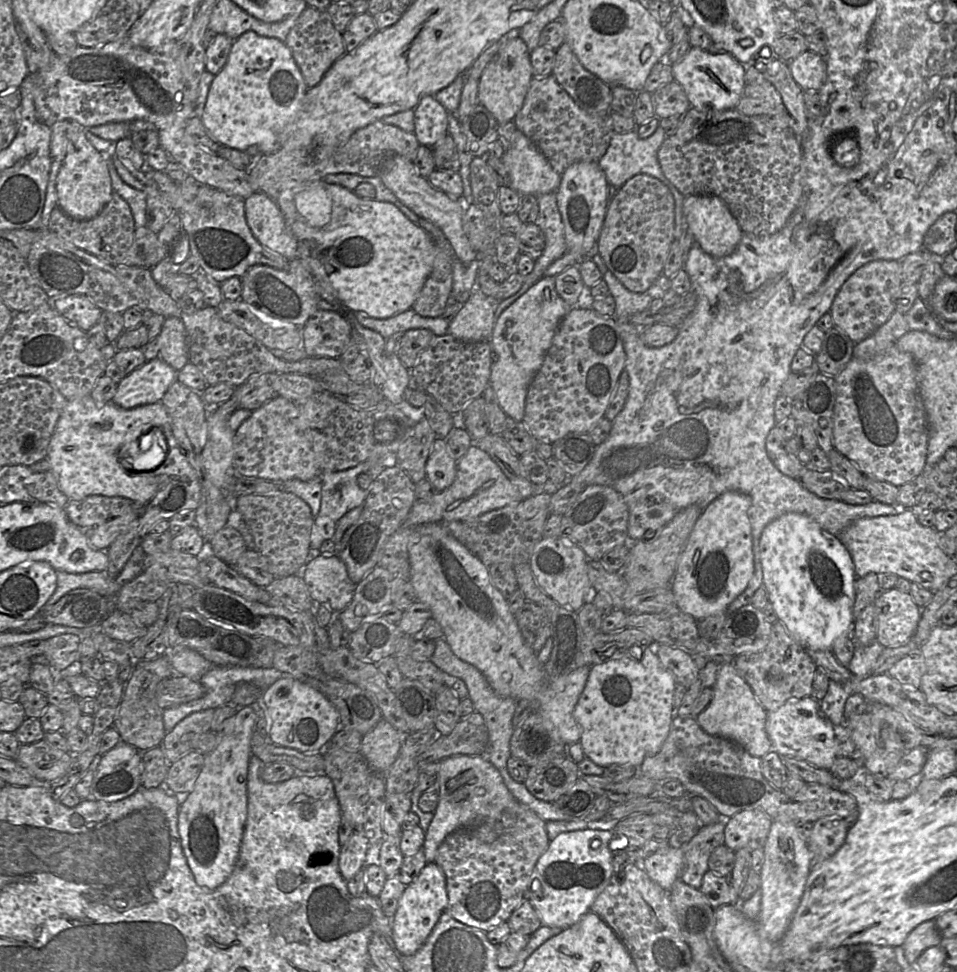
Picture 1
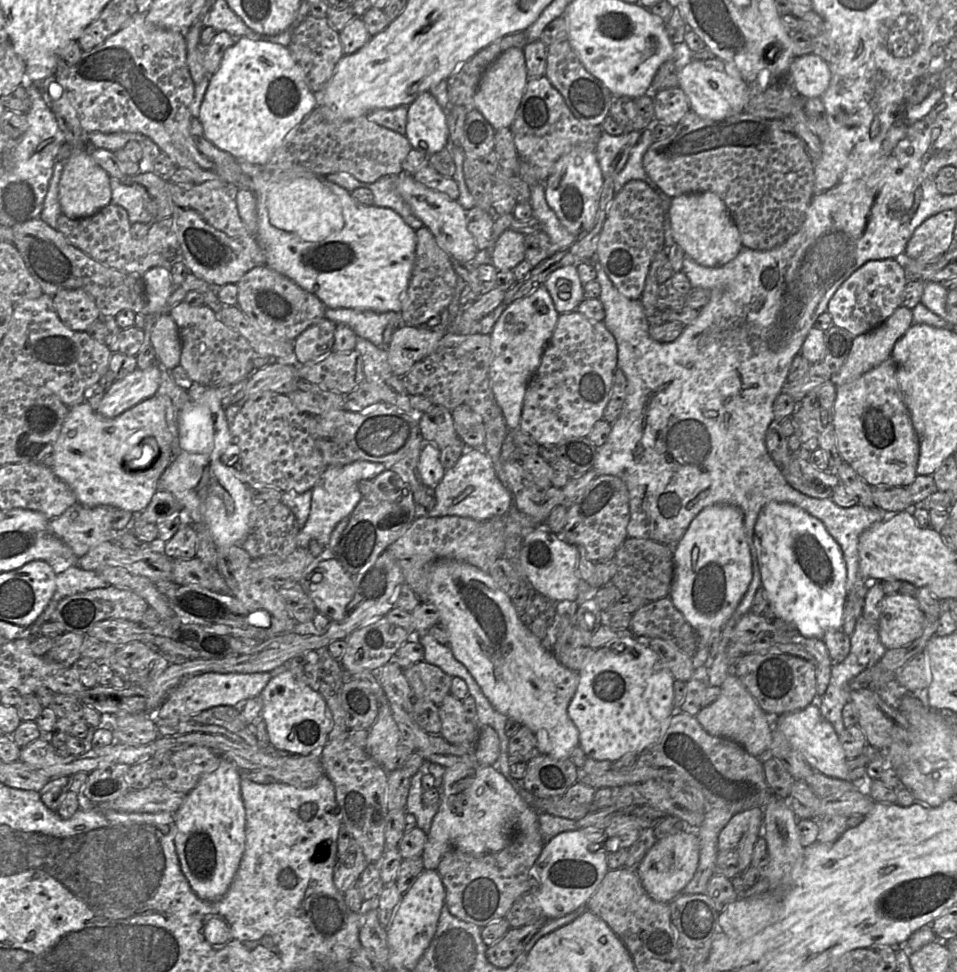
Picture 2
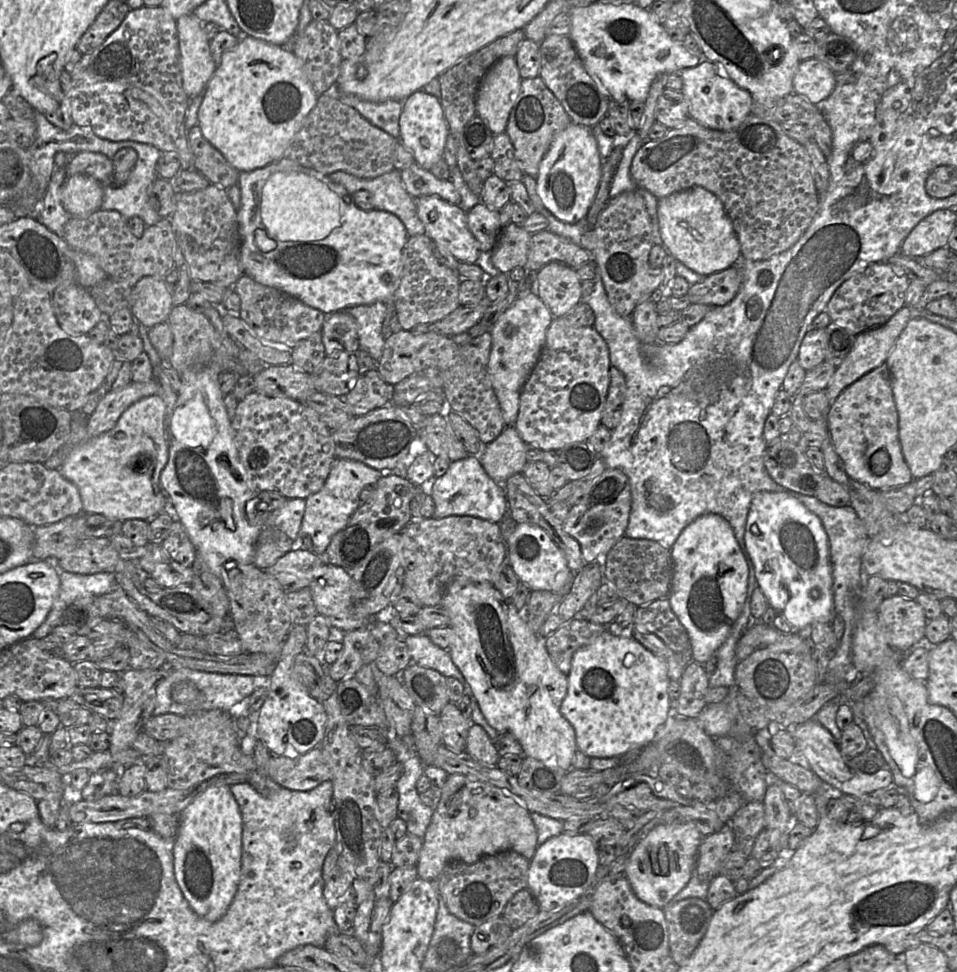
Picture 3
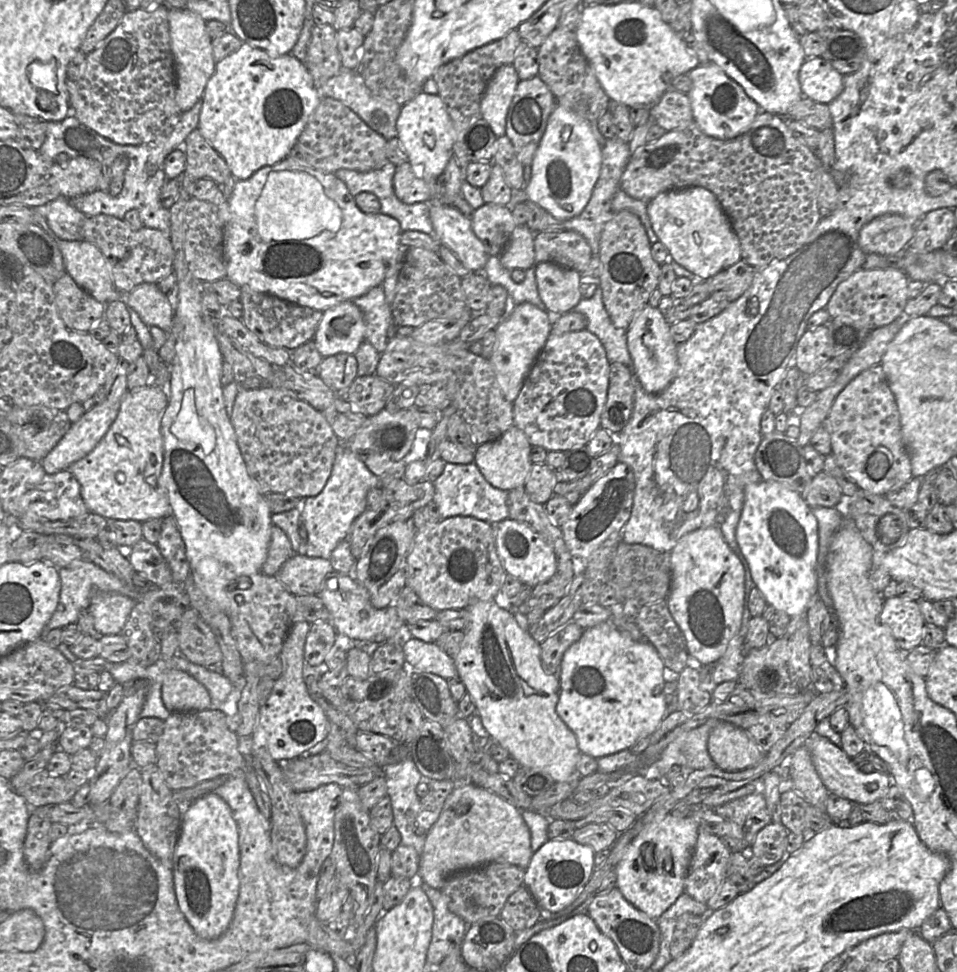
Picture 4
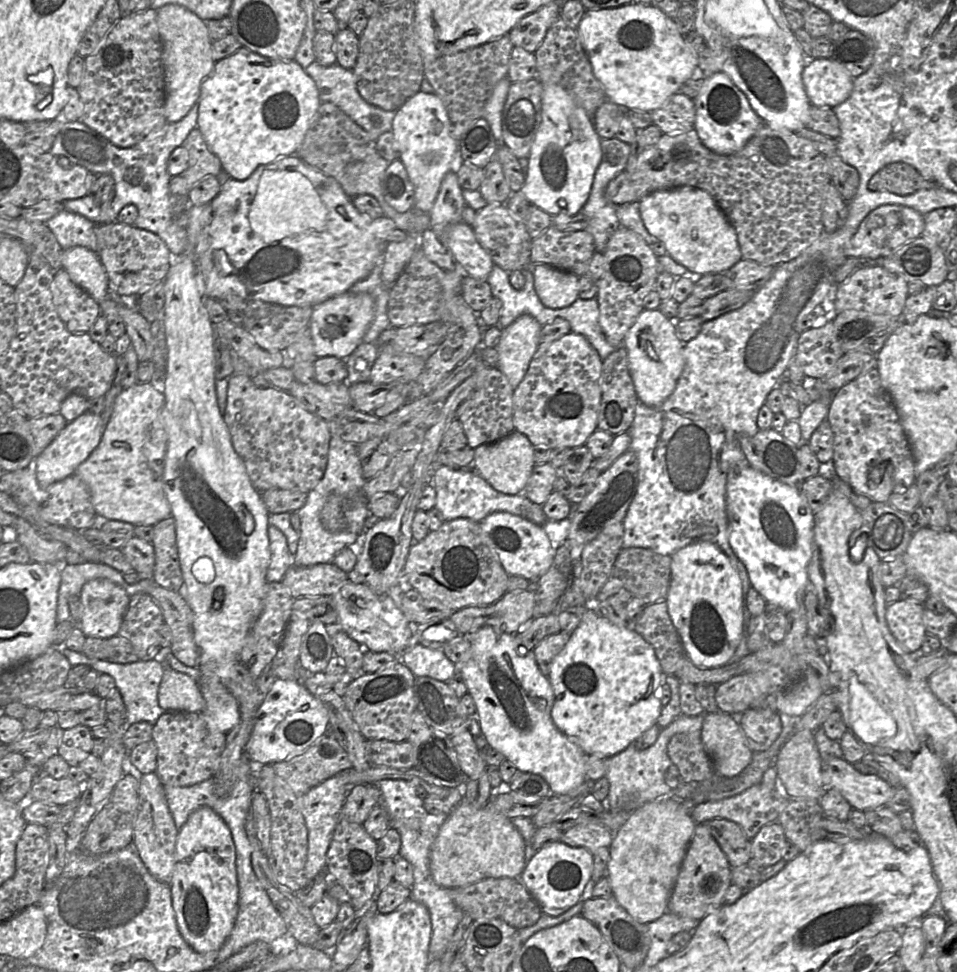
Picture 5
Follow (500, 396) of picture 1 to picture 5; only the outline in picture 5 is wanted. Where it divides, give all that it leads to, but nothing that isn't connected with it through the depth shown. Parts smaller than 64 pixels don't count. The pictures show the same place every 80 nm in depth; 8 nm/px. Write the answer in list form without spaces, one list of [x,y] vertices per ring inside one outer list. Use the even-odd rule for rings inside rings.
[[[523,314],[501,330],[495,346],[497,368],[506,376],[513,390],[525,376],[538,349],[542,325],[531,315]]]

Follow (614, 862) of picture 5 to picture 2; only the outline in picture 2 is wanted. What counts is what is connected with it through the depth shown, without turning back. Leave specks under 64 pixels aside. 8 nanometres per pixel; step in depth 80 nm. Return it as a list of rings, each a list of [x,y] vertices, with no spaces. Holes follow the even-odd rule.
[[[679,831],[658,839],[636,867],[646,892],[656,901],[669,903],[677,897],[696,872],[700,843],[696,833]]]

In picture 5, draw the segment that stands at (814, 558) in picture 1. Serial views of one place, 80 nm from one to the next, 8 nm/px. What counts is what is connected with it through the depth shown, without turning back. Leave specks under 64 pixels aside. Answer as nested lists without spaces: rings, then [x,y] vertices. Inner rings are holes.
[[[751,466],[732,470],[726,483],[726,513],[729,544],[744,564],[752,588],[785,612],[798,608],[809,582],[815,519],[800,489]]]

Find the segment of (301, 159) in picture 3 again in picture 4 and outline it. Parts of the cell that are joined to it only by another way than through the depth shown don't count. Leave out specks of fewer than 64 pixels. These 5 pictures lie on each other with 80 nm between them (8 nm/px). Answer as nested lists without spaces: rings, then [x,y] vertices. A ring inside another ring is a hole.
[[[322,97],[320,103],[312,114],[303,132],[297,139],[288,156],[298,158],[311,167],[326,173],[335,173],[340,169],[351,169],[368,172],[382,168],[389,160],[386,155],[387,140],[379,133],[372,130],[357,114],[342,102]]]

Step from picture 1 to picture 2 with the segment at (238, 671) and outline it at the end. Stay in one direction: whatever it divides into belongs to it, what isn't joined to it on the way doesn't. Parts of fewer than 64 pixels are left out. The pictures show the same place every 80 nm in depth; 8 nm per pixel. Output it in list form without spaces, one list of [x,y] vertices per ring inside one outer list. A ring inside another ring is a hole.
[[[285,665],[271,672],[255,673],[218,673],[209,672],[182,680],[175,686],[161,705],[152,714],[156,719],[173,719],[194,715],[217,706],[235,706],[240,701],[246,701],[261,694],[270,679],[285,670]]]

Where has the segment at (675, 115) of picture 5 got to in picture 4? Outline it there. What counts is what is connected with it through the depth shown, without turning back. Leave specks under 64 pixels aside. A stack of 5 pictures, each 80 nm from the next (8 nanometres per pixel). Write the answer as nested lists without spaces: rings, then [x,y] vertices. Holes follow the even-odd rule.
[[[673,89],[667,90],[650,108],[651,117],[666,132],[685,128],[693,120],[690,99],[687,94]]]

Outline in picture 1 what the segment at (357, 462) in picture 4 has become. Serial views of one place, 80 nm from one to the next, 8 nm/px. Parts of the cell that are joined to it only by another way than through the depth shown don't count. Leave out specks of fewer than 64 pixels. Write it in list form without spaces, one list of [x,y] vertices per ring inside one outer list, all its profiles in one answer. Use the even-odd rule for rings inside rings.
[[[387,454],[383,458],[367,458],[360,464],[341,471],[322,471],[320,474],[321,505],[318,514],[314,518],[311,529],[309,559],[314,559],[320,555],[319,548],[322,543],[332,538],[338,521],[350,510],[363,505],[367,496],[367,491],[362,490],[357,484],[357,476],[362,473],[368,474],[374,480],[386,467],[396,465],[395,454]]]

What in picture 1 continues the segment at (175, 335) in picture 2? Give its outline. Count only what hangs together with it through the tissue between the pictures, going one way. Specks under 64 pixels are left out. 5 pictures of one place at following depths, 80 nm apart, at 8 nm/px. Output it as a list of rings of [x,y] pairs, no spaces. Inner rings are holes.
[[[166,317],[157,338],[159,342],[158,357],[175,370],[181,370],[189,362],[189,358],[186,329],[180,317]]]

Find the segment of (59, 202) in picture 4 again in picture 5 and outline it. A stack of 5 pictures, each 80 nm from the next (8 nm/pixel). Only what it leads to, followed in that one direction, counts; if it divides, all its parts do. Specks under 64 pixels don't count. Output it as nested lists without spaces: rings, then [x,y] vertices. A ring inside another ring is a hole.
[[[64,209],[49,219],[46,224],[63,250],[83,246],[96,253],[94,223],[86,217]]]

